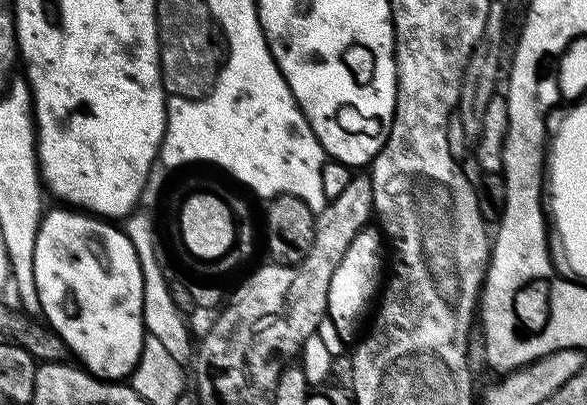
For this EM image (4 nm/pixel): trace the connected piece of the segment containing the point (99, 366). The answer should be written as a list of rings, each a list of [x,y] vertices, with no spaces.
[[[77,209],[61,210],[65,211],[46,210],[37,227],[32,260],[37,307],[45,314],[44,322],[57,332],[66,348],[81,358],[79,363],[84,370],[106,381],[124,380],[137,367],[147,334],[143,321],[143,273],[137,247],[131,245],[120,226],[104,218]]]

